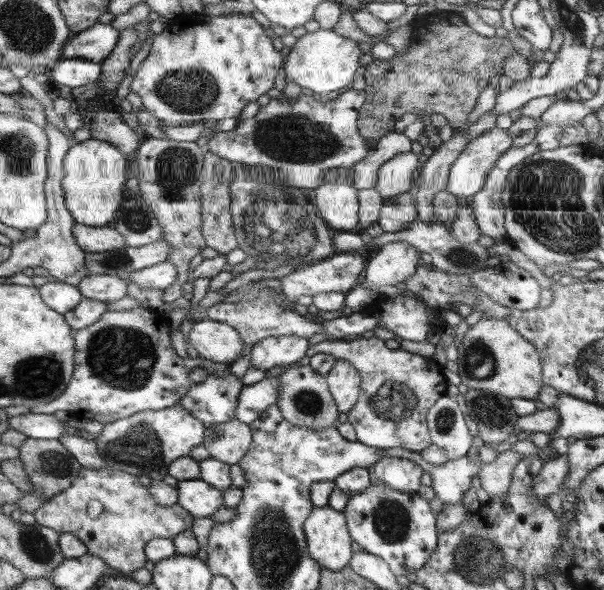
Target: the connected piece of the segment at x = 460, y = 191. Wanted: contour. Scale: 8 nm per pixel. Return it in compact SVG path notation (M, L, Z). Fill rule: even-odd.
M492 127L479 136L470 139L466 146L455 156L454 162L449 164L449 171L445 190L455 198L469 199L475 192L482 190L484 181L501 154L511 147L511 136L506 130Z

